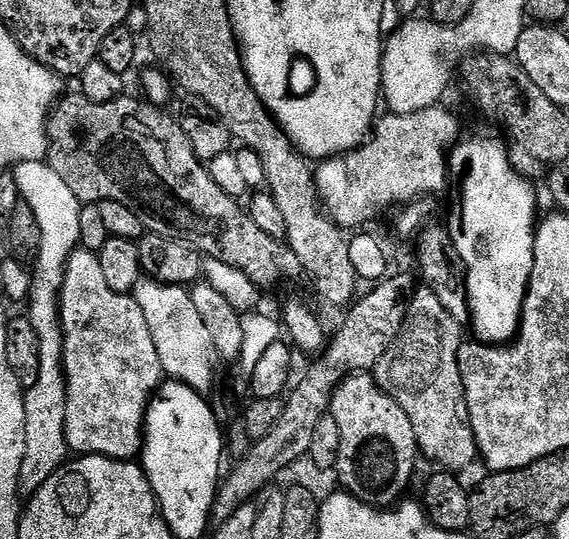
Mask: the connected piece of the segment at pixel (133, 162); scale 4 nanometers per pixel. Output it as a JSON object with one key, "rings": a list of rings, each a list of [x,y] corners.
{"rings":[[[65,95],[50,109],[49,119],[45,122],[45,134],[49,140],[49,146],[45,155],[49,166],[55,171],[55,175],[60,175],[63,178],[63,183],[67,183],[67,187],[71,187],[71,191],[75,191],[77,198],[87,205],[95,205],[105,200],[114,200],[116,203],[121,203],[137,213],[139,219],[144,221],[148,232],[158,233],[171,239],[179,239],[183,243],[198,249],[202,255],[207,255],[208,260],[228,263],[229,266],[243,271],[243,275],[247,275],[247,279],[251,279],[259,287],[277,285],[280,281],[293,281],[297,276],[302,276],[303,270],[299,261],[299,255],[295,255],[293,248],[284,240],[277,240],[272,238],[271,235],[267,235],[266,231],[261,231],[255,220],[249,216],[248,208],[238,198],[229,197],[227,191],[223,191],[223,187],[219,187],[219,183],[215,183],[215,179],[211,179],[208,168],[193,153],[191,139],[187,139],[187,135],[183,135],[183,127],[180,120],[174,114],[172,117],[171,114],[164,113],[167,111],[160,105],[150,104],[149,101],[142,99],[140,96],[138,96],[139,98],[129,96],[122,95],[111,103],[99,103],[96,105],[91,103],[91,99],[80,95],[74,95],[74,97]]]}

